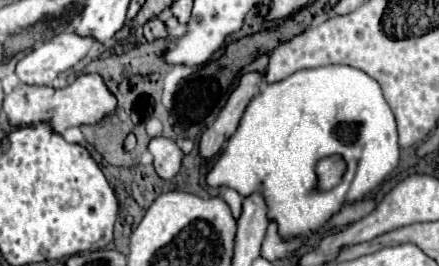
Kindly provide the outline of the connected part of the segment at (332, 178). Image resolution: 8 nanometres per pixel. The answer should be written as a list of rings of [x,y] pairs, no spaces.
[[[329,156],[319,160],[315,174],[317,174],[317,190],[319,192],[327,192],[331,188],[335,188],[339,184],[339,180],[343,178],[343,172],[347,170],[345,160],[341,156]]]

